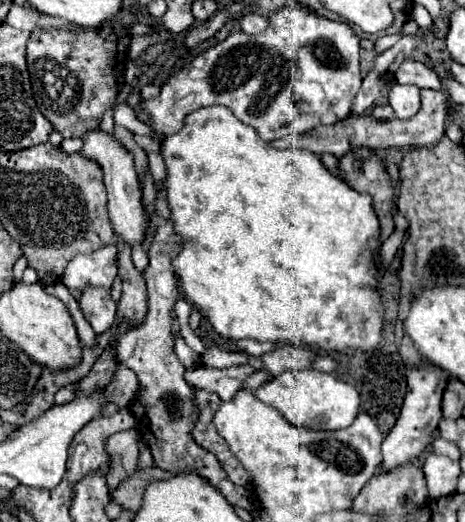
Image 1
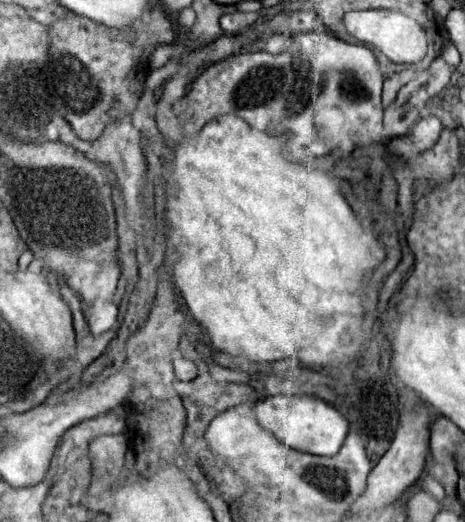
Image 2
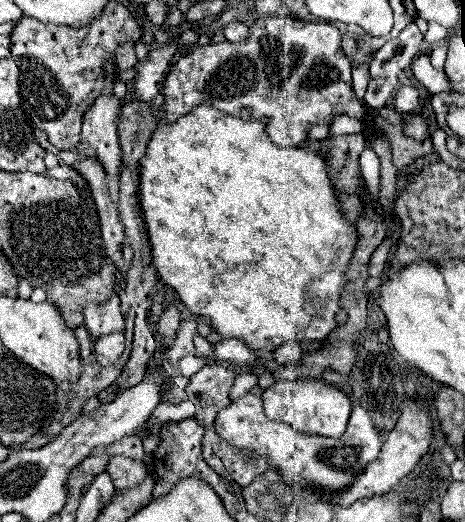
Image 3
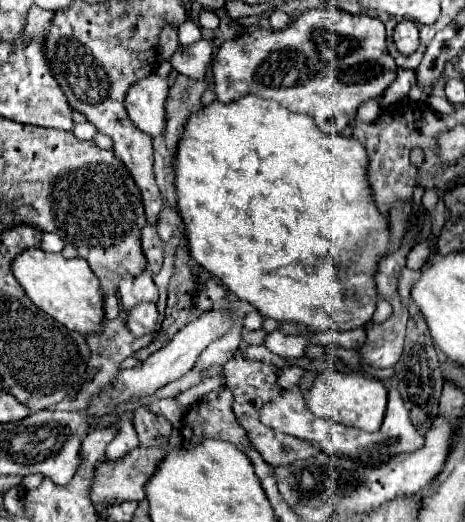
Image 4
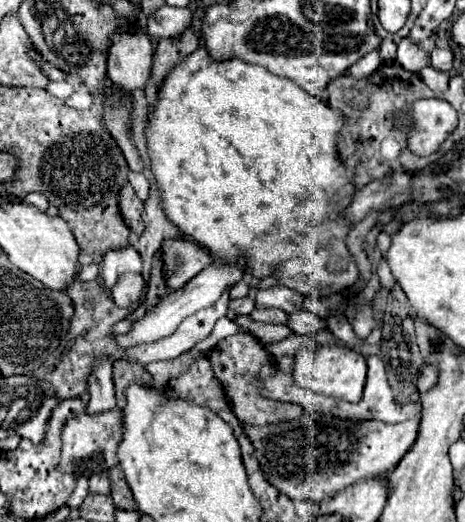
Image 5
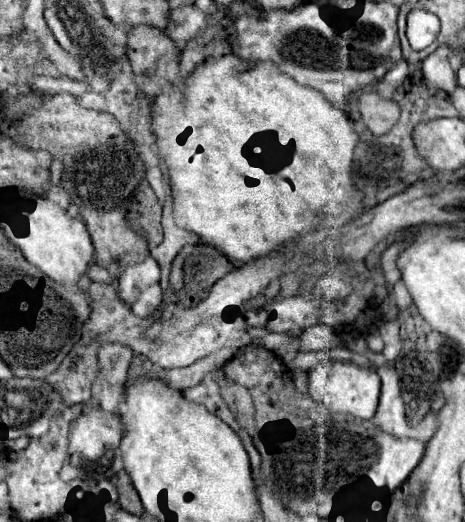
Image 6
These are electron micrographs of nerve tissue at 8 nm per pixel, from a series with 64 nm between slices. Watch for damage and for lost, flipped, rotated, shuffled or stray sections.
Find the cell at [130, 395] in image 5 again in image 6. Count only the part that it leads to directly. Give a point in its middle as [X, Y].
[191, 469]

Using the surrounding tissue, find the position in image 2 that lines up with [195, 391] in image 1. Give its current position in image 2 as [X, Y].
[187, 403]

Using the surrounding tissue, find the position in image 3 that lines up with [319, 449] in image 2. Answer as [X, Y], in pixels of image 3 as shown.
[327, 430]

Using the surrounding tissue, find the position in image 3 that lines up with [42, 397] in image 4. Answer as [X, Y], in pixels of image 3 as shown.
[14, 436]

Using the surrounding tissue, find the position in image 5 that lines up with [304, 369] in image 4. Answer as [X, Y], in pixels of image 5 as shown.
[285, 337]

